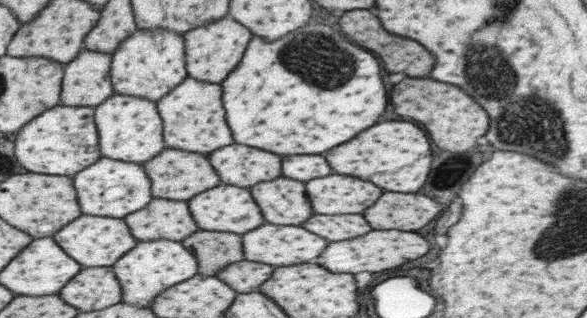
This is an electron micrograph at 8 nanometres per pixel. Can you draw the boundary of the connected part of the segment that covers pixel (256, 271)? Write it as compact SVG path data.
M241 261L241 263L233 263L223 268L215 276L222 279L227 285L231 285L231 289L239 293L251 293L251 291L257 291L257 287L261 287L267 281L267 277L271 277L273 271L275 267L269 267L269 265Z

